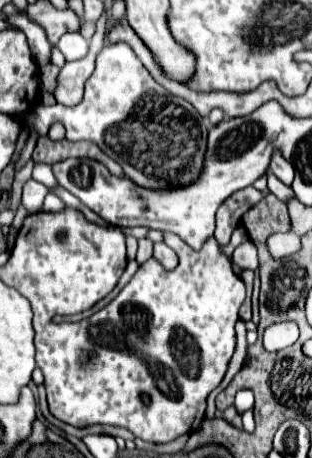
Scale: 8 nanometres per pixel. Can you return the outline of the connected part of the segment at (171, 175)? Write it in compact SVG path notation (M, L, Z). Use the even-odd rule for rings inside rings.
M127 43L107 45L97 55L95 71L85 83L79 105L57 109L58 105L39 105L35 115L27 119L29 131L35 131L39 136L47 135L51 123L61 121L69 141L91 141L99 145L99 149L117 161L125 175L143 189L163 191L187 187L199 179L203 171L207 151L203 119L197 115L195 121L195 117L189 115L195 113L193 105L163 89L147 73L143 63L139 63L135 51L131 51ZM117 141L121 145L117 145Z

